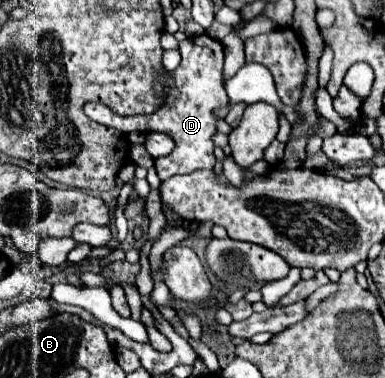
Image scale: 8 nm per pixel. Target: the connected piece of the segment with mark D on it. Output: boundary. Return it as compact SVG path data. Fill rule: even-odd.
M199 35L199 37L181 41L179 51L183 55L181 65L171 73L167 71L157 73L155 95L163 97L163 105L155 113L121 117L109 111L109 107L85 107L85 115L91 121L119 129L123 133L133 133L133 131L167 133L175 141L175 149L169 155L155 159L154 165L161 181L171 175L185 175L199 169L211 169L215 165L213 135L217 133L217 121L219 121L215 111L231 105L221 79L221 69L225 59L221 41L215 41L209 35ZM165 75L169 75L171 79L169 89L165 83Z

